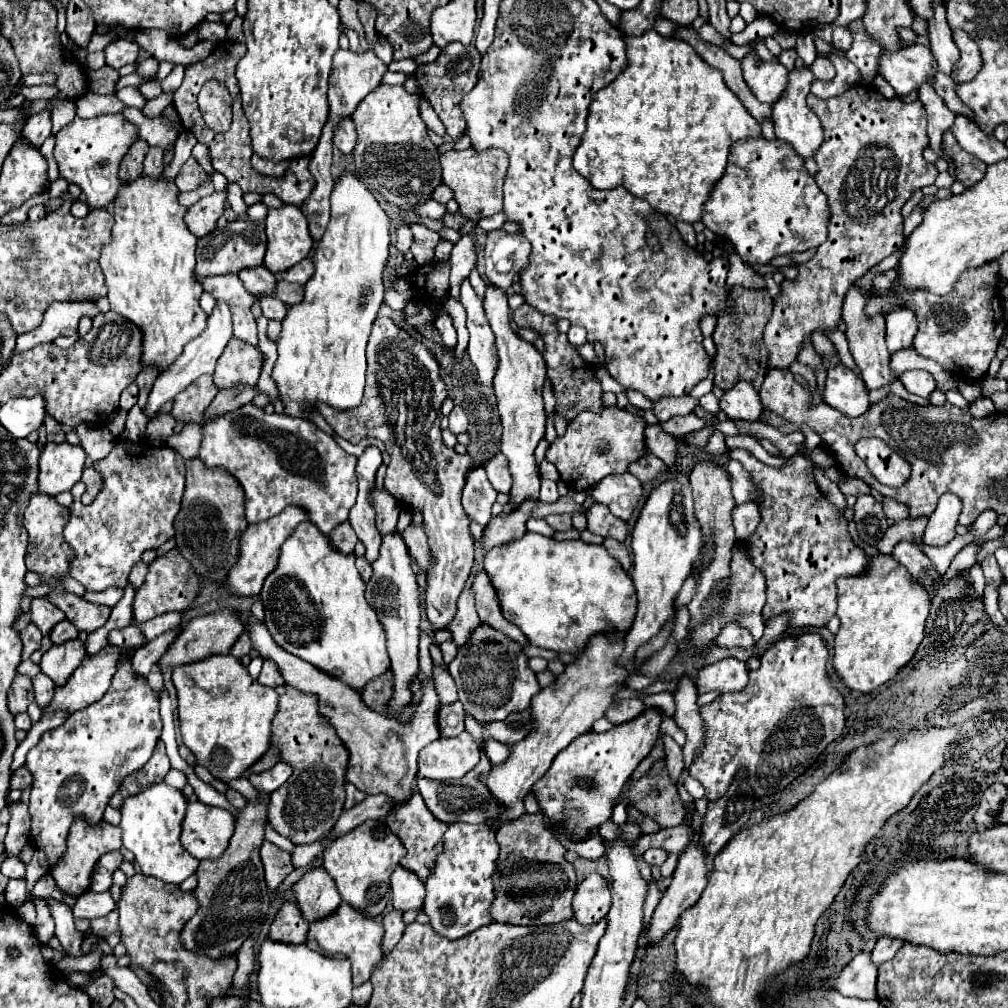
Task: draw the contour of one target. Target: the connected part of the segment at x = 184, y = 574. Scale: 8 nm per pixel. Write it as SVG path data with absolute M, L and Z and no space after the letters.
M178 549L168 551L162 557L156 557L154 563L150 563L150 573L146 575L144 585L136 591L134 597L134 623L142 623L148 619L154 619L156 615L162 615L166 611L186 611L198 597L198 591L202 587L202 577L198 573L190 573L190 561L178 553Z

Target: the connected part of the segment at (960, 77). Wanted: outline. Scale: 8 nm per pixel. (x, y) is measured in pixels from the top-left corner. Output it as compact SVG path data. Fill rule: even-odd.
M952 29L952 37L956 47L960 49L960 59L956 63L956 71L954 71L954 79L958 83L966 83L970 81L982 67L982 57L980 57L980 49L976 45L976 41L962 29Z

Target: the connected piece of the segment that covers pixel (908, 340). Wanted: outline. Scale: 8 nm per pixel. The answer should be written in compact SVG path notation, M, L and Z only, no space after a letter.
M898 309L886 315L886 343L888 351L894 353L898 349L906 349L912 345L912 339L918 329L918 317L912 309Z

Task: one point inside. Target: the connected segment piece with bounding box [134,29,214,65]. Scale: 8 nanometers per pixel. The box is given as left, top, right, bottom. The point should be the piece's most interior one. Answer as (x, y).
(163, 47)

